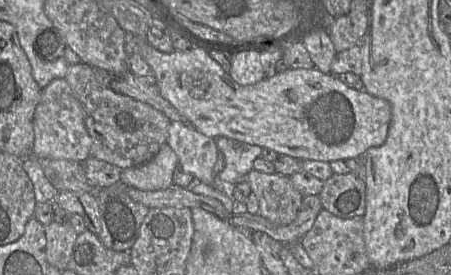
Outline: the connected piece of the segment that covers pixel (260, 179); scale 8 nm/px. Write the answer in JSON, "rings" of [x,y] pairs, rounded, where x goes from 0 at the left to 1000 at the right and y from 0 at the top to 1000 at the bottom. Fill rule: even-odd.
{"rings":[[[559,615],[543,640],[543,655],[572,724],[576,785],[616,822],[634,822],[656,793],[672,713],[654,687],[641,640],[616,629],[590,633]]]}

